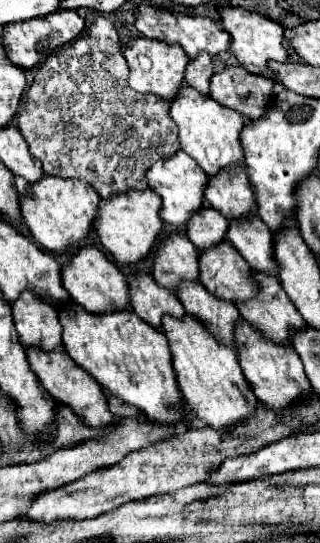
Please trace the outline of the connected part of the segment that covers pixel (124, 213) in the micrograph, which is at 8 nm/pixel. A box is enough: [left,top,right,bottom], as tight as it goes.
[94,190,164,264]

